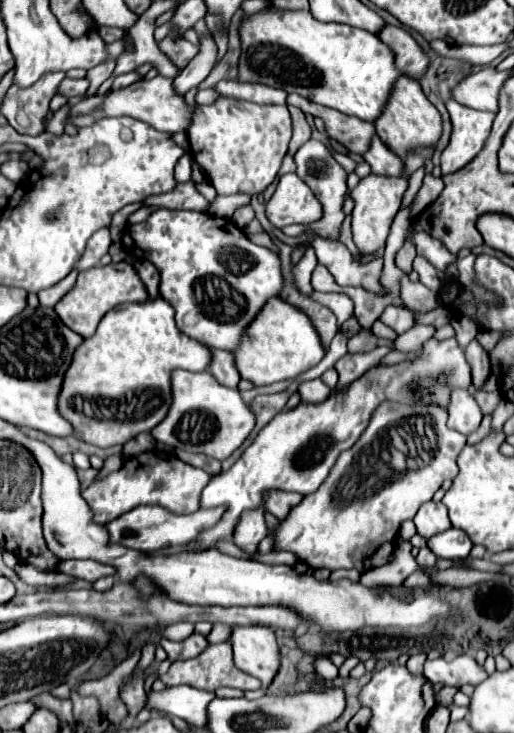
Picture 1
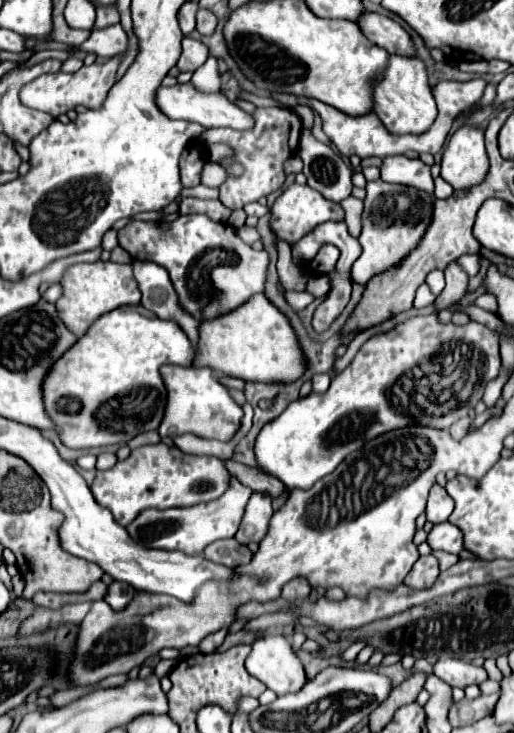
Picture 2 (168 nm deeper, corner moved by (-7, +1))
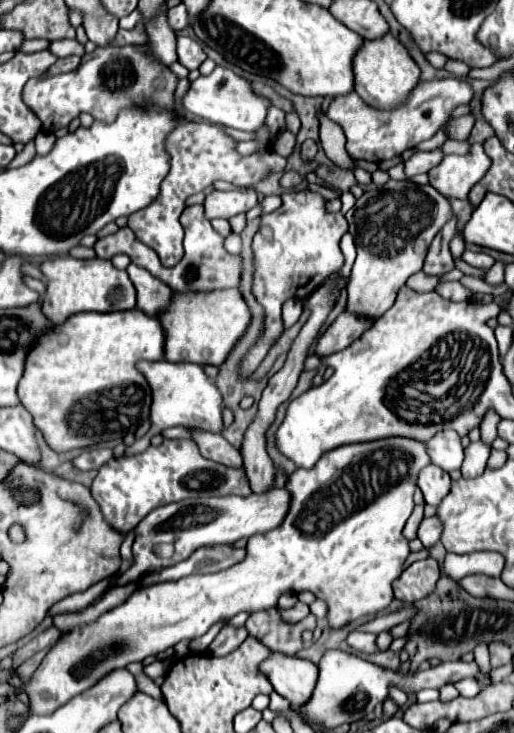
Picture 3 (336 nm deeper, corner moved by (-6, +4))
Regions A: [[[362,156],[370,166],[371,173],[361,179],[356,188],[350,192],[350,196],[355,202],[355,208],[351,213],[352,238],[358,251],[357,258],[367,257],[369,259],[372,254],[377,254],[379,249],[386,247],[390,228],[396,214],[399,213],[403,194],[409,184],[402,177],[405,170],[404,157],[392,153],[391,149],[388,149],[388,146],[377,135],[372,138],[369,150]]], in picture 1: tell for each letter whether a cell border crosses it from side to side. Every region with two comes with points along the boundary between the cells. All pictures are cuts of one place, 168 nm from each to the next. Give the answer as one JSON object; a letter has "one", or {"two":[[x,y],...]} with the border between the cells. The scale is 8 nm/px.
{"A":{"two":[[371,173],[382,176],[401,177]]}}

